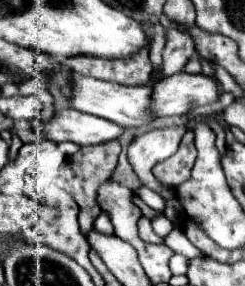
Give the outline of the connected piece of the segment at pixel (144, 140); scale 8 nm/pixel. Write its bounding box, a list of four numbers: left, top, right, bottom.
[128,128,186,196]

